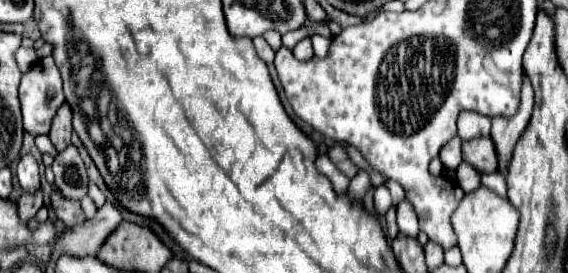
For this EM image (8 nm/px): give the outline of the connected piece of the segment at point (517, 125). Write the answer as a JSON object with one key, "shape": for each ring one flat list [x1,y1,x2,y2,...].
{"shape":[[525,78,523,82,523,90,521,90,521,106,519,106,519,114,515,114,515,118,493,118,493,128,491,128,491,140,495,144,497,150,497,158,499,158,499,170,501,174,507,172,515,144,519,142,521,134,525,132,531,114,533,114,533,88,531,82]]}

